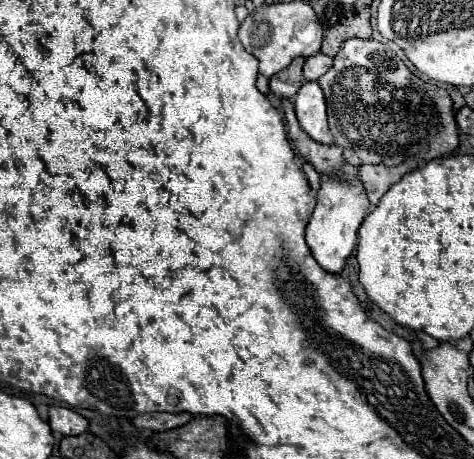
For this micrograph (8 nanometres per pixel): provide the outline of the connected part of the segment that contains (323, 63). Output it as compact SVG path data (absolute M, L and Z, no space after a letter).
M313 54L305 60L305 66L303 66L303 78L307 82L313 82L317 80L319 76L323 76L327 70L331 68L331 58L325 56L325 54Z

